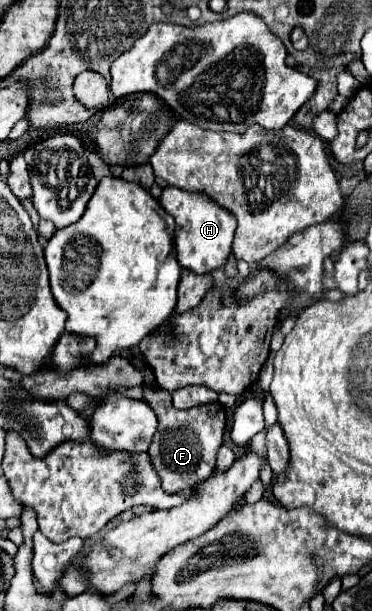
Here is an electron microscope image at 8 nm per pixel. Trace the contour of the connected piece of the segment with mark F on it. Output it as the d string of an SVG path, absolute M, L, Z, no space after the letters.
M145 387L143 399L151 403L151 407L159 417L159 429L149 447L149 455L151 455L151 461L155 463L155 469L161 475L163 489L167 493L189 491L191 487L207 479L211 471L215 471L217 451L223 445L223 435L227 427L225 407L221 403L207 403L201 407L175 409L171 401L171 393L167 393L165 389L153 389L153 387Z

